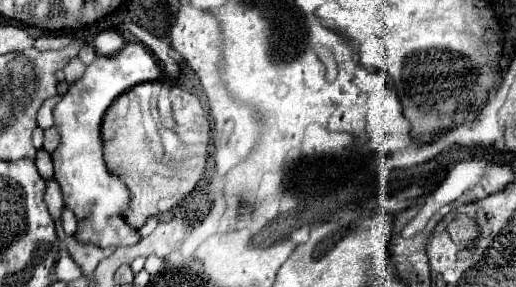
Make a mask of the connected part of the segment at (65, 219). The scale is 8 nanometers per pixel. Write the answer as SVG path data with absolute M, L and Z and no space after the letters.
M67 207L61 209L61 227L63 227L63 231L67 235L73 235L75 229L77 229L77 219L75 219L75 215Z

